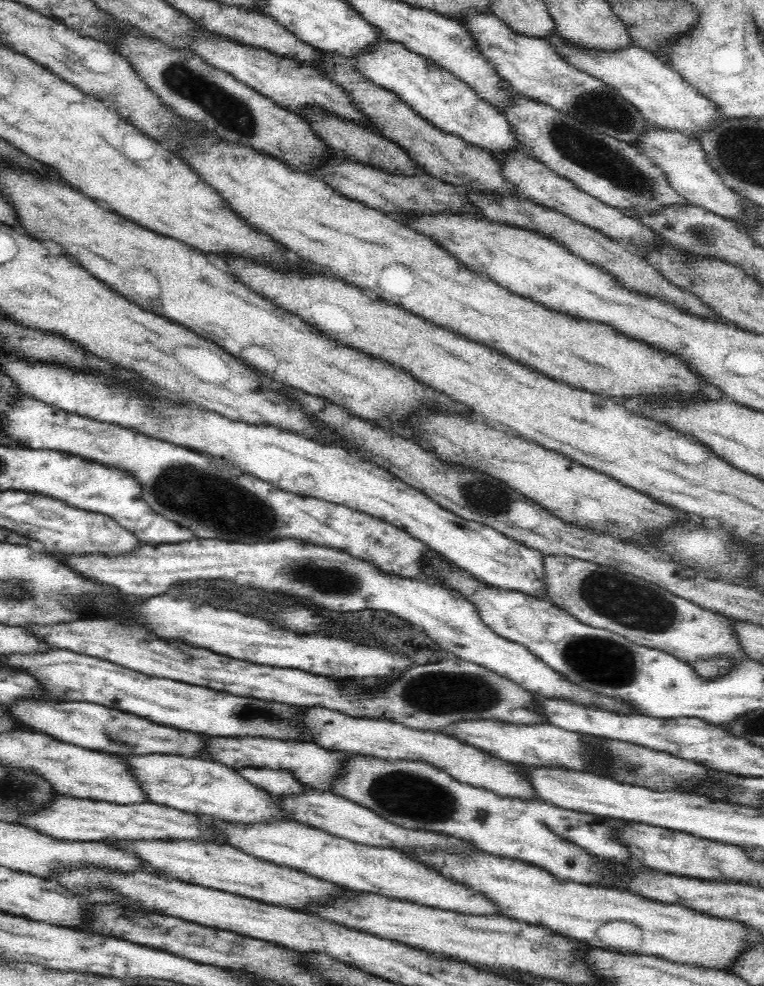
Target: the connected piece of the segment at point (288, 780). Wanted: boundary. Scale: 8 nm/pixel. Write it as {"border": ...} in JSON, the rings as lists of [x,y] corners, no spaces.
{"border":[[[252,768],[239,769],[239,774],[248,780],[250,784],[263,788],[273,796],[290,797],[299,795],[308,790],[306,785],[299,783],[288,772],[275,772],[268,768]]]}

